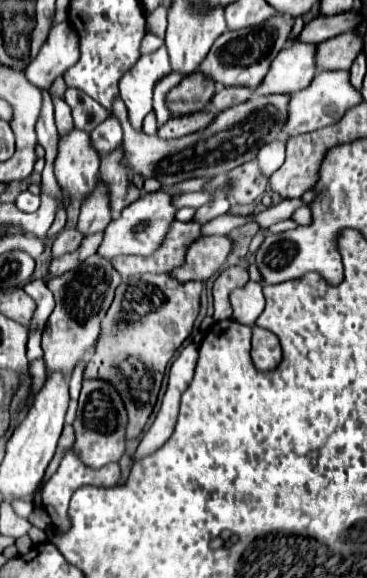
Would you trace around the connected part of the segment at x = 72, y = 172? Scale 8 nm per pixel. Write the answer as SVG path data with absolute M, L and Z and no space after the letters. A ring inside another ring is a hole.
M76 126L60 134L58 146L58 158L54 162L56 180L72 200L82 200L96 186L100 154L90 146L90 134Z

